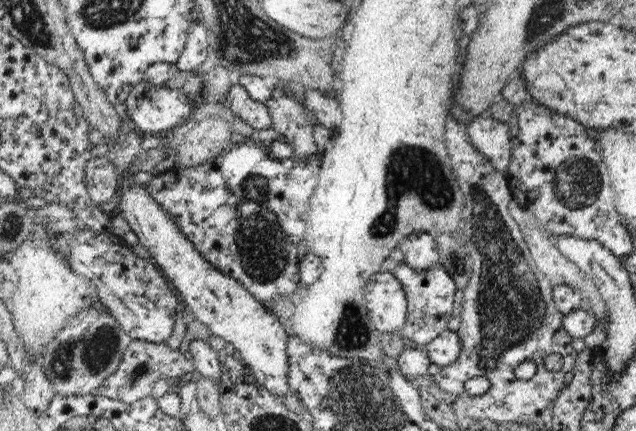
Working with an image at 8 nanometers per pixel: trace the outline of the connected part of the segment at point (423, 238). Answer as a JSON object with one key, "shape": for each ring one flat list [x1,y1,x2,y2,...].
{"shape":[[429,233,410,234,399,248,404,254,404,262,415,271,428,271,440,262,438,246]]}

